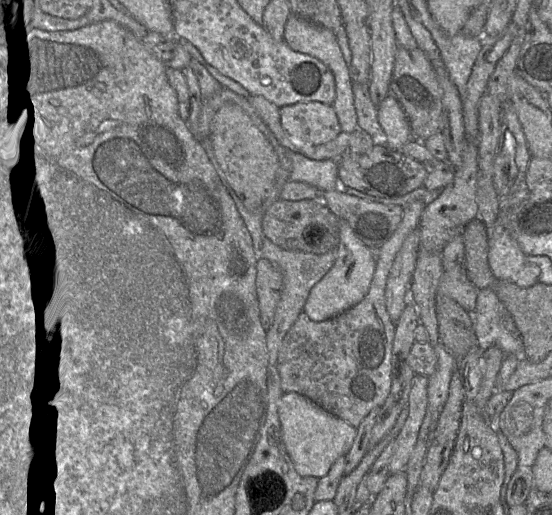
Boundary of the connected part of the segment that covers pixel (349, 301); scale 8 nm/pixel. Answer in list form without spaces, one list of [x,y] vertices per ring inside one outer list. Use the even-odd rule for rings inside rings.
[[[339,220],[338,257],[330,271],[311,289],[304,306],[307,316],[316,322],[333,318],[358,304],[369,291],[375,272],[375,254],[356,236],[349,223]]]

